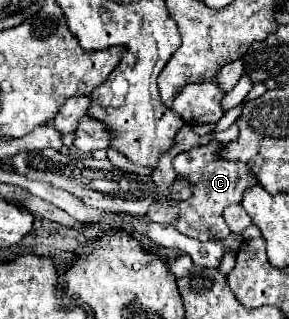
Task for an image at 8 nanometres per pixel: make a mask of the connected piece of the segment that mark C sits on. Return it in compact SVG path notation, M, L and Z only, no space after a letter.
M209 142L205 146L191 148L187 152L181 152L179 156L173 158L173 168L179 172L179 176L189 176L191 182L195 184L191 198L177 202L173 206L169 204L153 204L149 210L149 220L151 222L161 222L161 224L171 224L185 236L197 238L197 240L223 240L223 236L229 236L229 228L223 220L223 210L231 204L241 202L243 192L253 186L257 180L251 176L251 168L247 164L239 164L233 160L223 160L219 156L219 148L223 148L221 142Z

